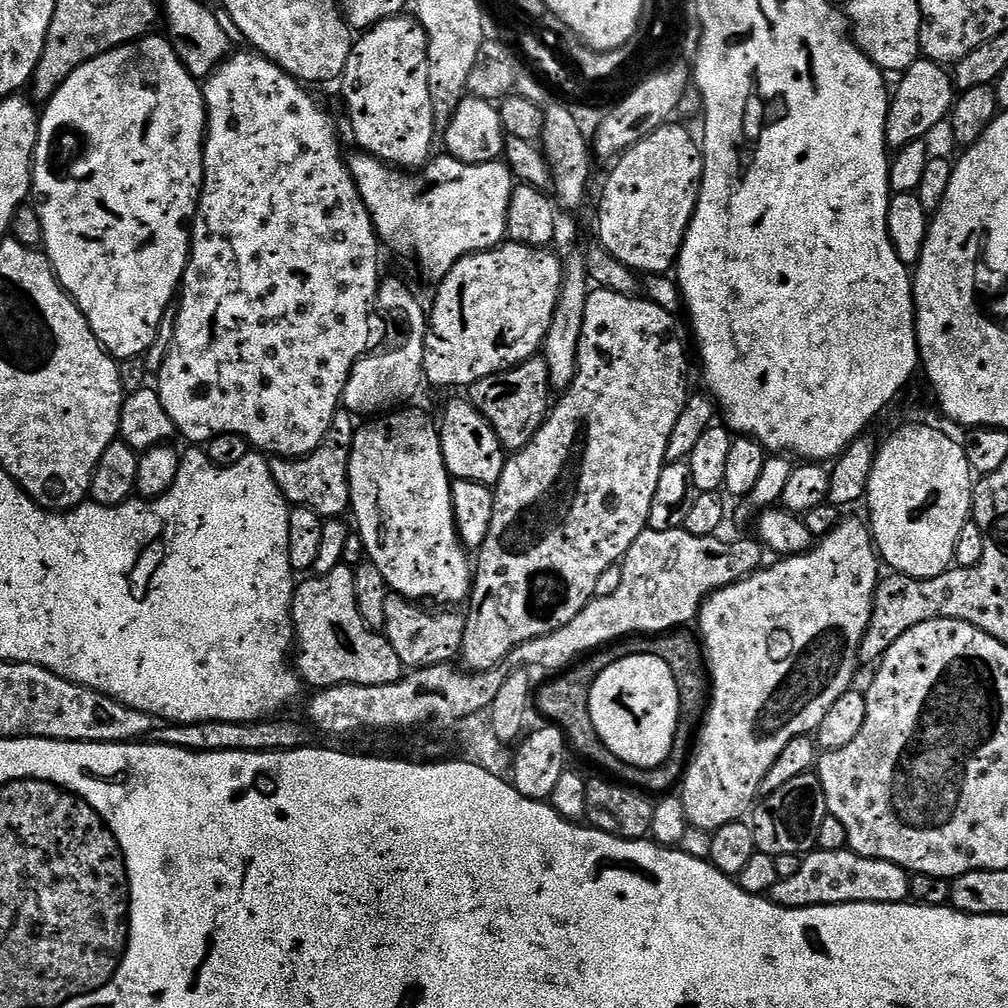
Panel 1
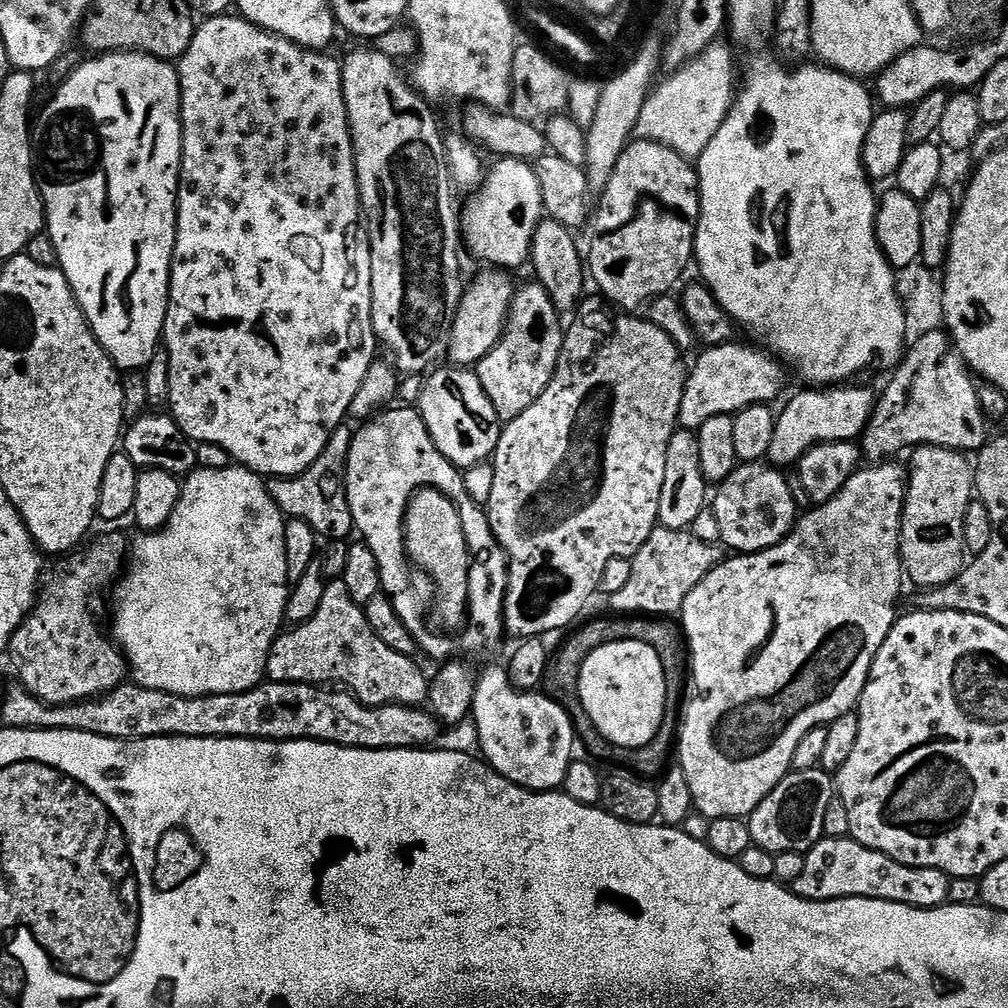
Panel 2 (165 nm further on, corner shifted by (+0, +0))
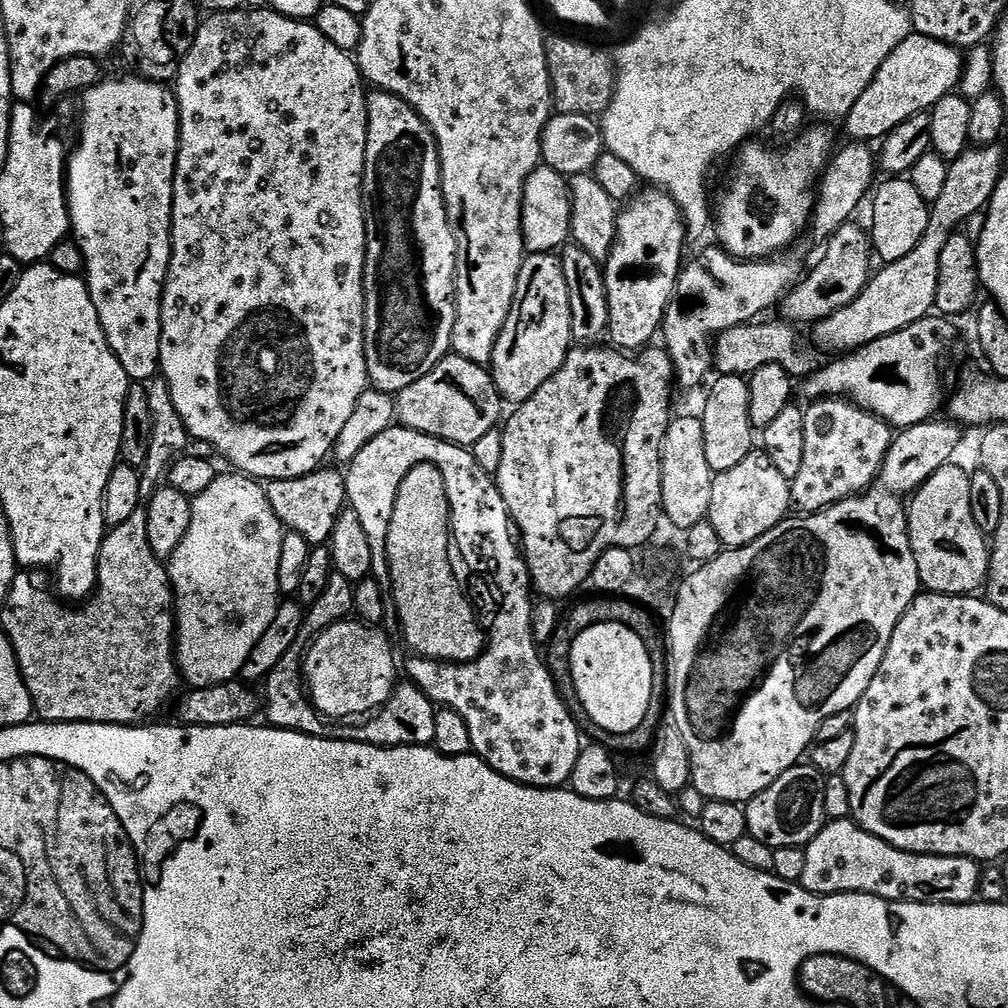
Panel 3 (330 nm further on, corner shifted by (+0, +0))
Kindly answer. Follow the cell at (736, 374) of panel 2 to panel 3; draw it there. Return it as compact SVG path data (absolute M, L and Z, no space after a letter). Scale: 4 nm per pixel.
M999 143L969 146L959 158L949 163L946 186L939 198L931 201L928 225L926 234L922 234L922 242L918 242L918 246L914 246L914 250L910 250L906 258L896 260L893 264L884 264L881 272L877 271L871 277L854 302L814 324L817 349L824 347L838 350L837 352L848 352L862 348L886 334L894 334L912 324L920 323L935 309L938 258L942 254L942 246L946 246L949 238L957 233L959 228L956 227L959 224L966 223L971 216L979 217L992 201L996 184L1005 171L1004 152L1000 147Z

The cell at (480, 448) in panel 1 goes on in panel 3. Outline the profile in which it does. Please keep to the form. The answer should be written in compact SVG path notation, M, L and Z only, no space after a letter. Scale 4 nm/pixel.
M455 354L440 359L434 370L418 378L414 386L406 386L406 390L395 397L395 406L395 419L405 428L450 444L471 446L478 438L497 431L501 423L502 401L491 371L483 364L475 364Z

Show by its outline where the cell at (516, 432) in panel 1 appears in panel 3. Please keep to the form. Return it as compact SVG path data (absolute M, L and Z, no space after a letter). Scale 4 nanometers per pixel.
M550 252L525 255L512 309L498 334L490 365L501 401L509 400L512 406L525 404L538 386L560 369L573 344L570 298L559 255Z

